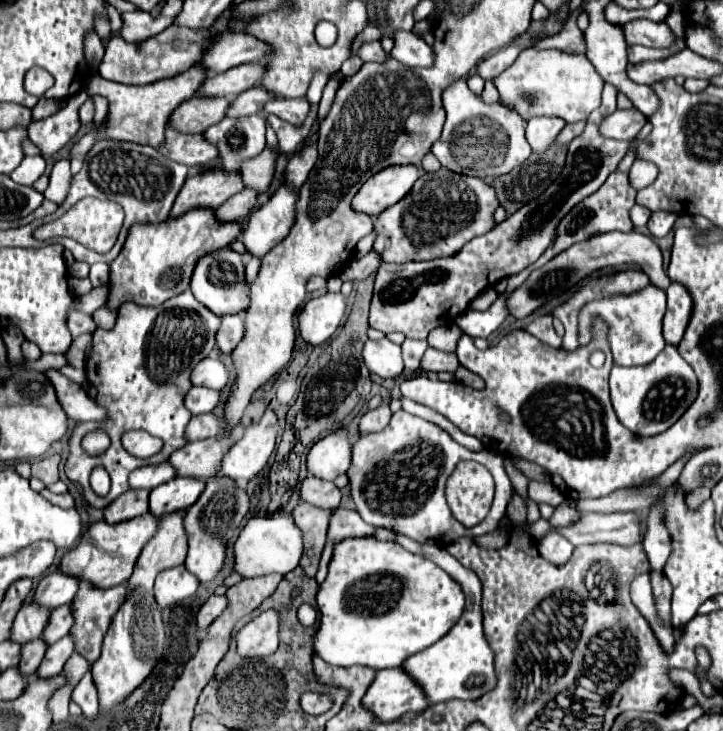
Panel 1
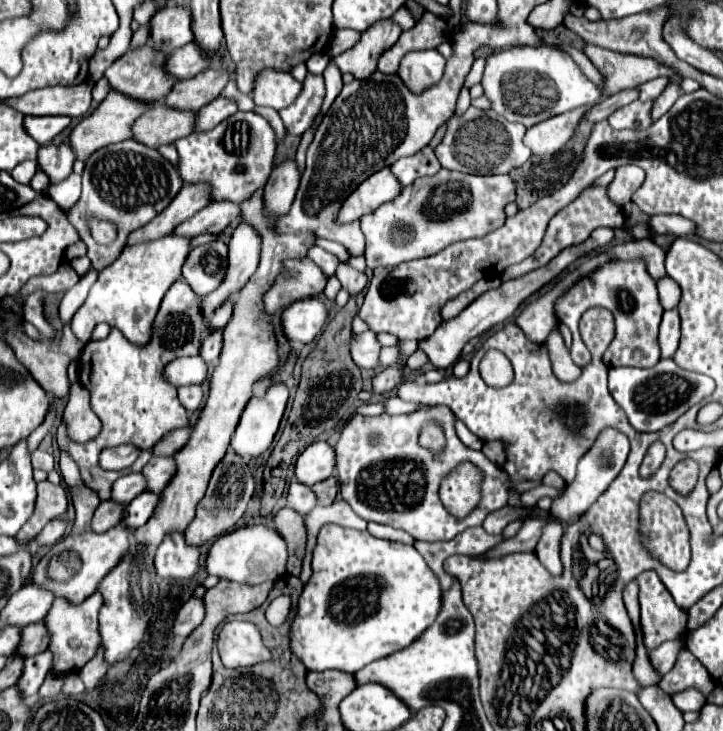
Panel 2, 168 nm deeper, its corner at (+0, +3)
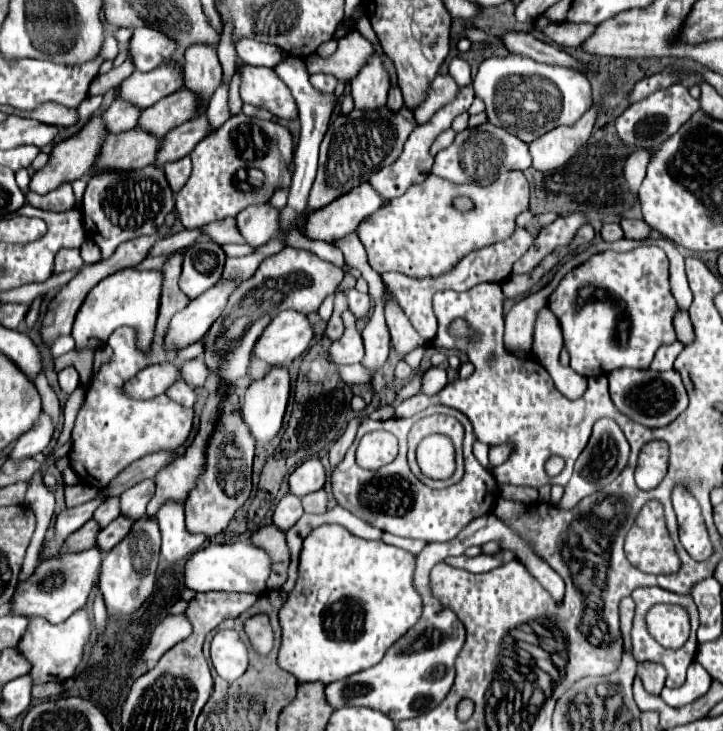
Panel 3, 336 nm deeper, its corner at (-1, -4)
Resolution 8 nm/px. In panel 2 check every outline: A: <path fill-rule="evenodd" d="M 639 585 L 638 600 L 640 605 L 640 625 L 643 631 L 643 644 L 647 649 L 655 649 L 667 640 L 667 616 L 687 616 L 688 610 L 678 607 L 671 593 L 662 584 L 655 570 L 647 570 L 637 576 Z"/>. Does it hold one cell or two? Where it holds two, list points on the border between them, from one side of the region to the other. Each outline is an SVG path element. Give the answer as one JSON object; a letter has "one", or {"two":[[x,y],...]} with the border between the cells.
{"A":"one"}

